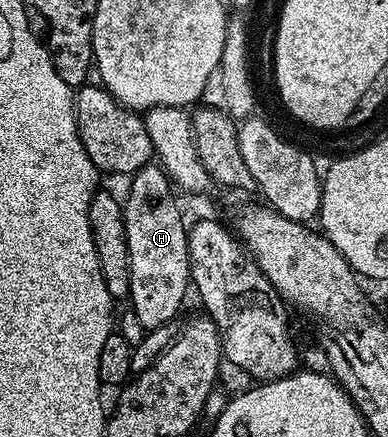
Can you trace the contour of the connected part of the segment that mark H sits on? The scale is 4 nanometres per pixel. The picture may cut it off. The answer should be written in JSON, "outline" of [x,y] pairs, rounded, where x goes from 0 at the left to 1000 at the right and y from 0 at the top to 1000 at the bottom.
{"outline":[[[389,373],[361,384],[343,396],[338,412],[330,449],[317,460],[327,579],[335,581],[335,712],[356,719],[356,737],[366,737],[374,755],[384,755],[443,741],[485,668],[490,677],[485,522],[469,508],[461,460],[443,444],[443,416],[410,378]]]}

